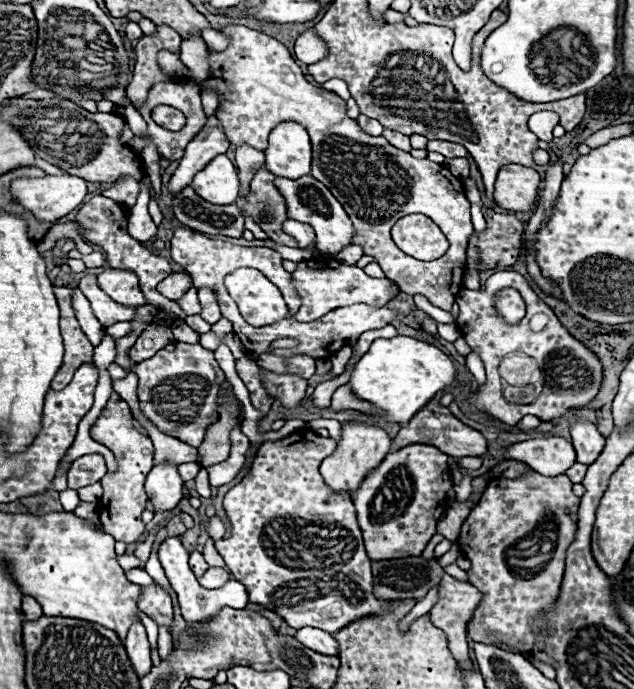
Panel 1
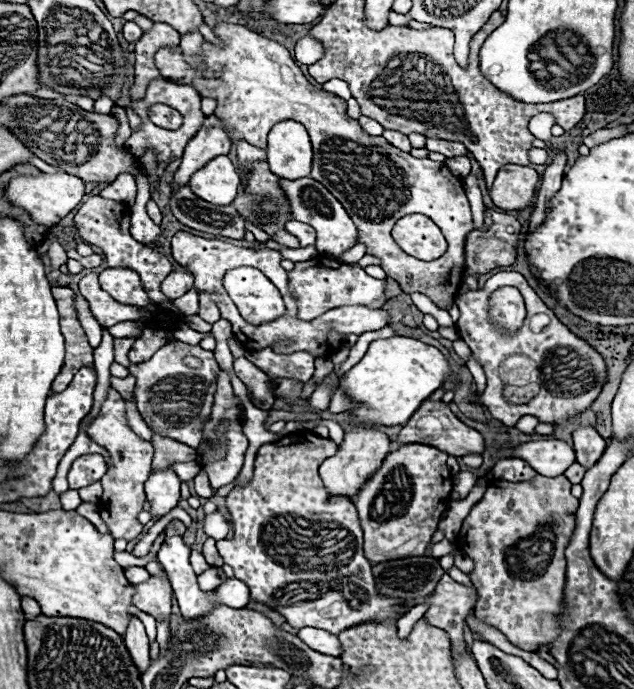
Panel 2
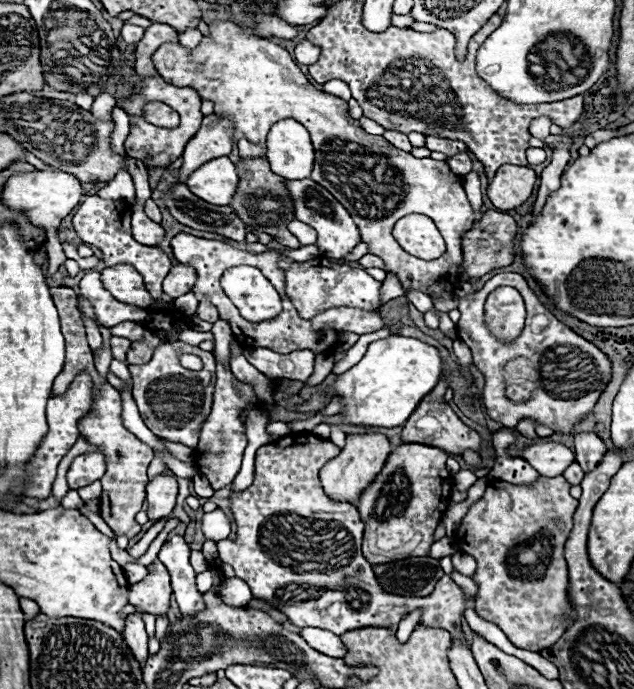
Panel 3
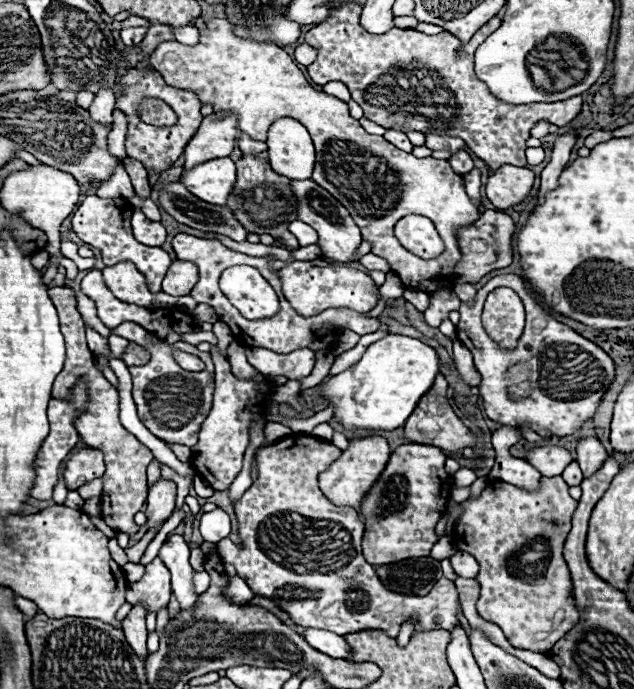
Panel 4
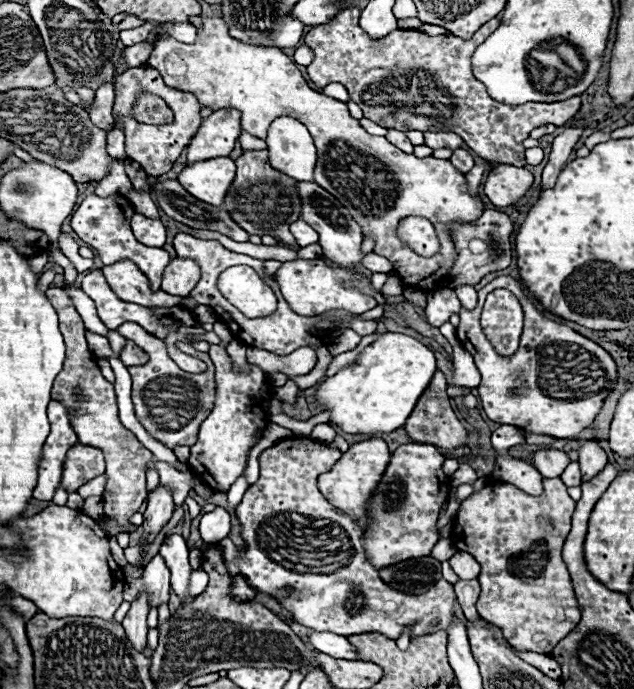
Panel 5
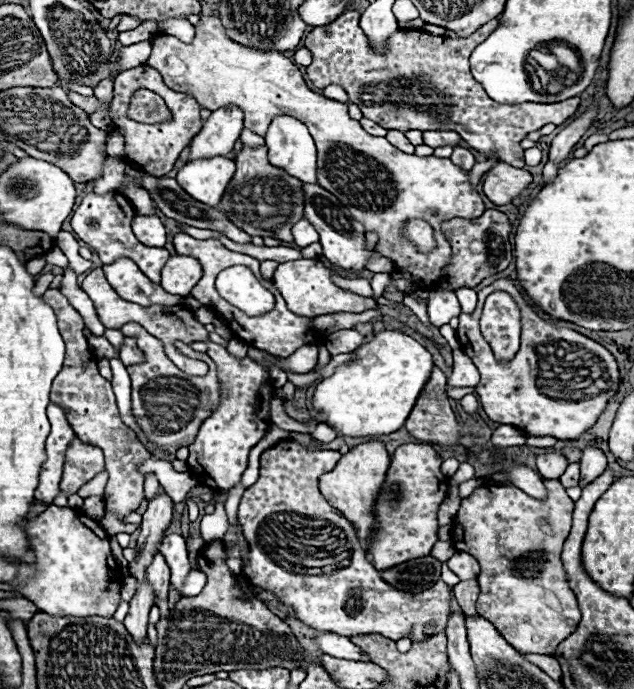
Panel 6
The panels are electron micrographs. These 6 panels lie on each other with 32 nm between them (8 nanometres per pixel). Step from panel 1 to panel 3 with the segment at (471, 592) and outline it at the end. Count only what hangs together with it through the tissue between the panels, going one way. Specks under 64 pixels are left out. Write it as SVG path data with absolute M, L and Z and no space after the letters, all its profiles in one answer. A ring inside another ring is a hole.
M298 434L300 442L304 440L302 444L280 446L284 442L278 442L278 444L266 444L258 450L254 482L246 490L234 492L230 496L230 510L232 510L232 516L236 522L236 540L220 540L218 542L218 552L220 552L222 562L230 564L236 572L236 578L242 578L250 586L252 598L270 602L274 608L278 608L280 612L284 612L288 616L290 624L294 624L298 628L314 626L314 628L330 630L334 634L344 634L358 626L390 626L396 632L398 622L408 612L412 612L414 608L422 608L420 622L424 626L444 628L452 636L458 636L462 632L462 618L466 612L464 590L450 576L442 576L440 582L436 584L434 592L424 598L402 598L402 596L386 594L380 588L370 562L366 562L366 558L362 556L364 526L360 522L356 506L352 506L348 502L330 500L320 486L318 472L320 472L322 464L326 464L330 458L334 458L340 452L340 448L336 444L332 444L330 440L322 440L312 434L308 434L306 436L308 440L306 440L304 436L306 434ZM302 552L304 554L308 552L308 558L304 558L306 562L320 562L320 566L324 566L324 572L310 570L310 572L296 574L294 566L302 564L302 560L300 560Z

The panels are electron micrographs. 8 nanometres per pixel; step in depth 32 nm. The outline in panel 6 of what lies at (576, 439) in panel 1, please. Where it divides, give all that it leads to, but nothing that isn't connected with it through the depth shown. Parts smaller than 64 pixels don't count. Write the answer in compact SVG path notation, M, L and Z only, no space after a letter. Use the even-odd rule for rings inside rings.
M594 444L592 446L586 446L582 450L582 458L580 458L580 470L582 470L580 486L586 486L594 478L598 478L598 474L602 474L606 466L608 466L606 454L598 446L594 446Z

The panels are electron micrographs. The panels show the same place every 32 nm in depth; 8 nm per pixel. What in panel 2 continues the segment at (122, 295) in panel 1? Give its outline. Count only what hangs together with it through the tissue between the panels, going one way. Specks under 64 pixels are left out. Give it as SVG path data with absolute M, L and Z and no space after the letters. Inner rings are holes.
M106 268L98 276L98 282L102 290L106 290L120 304L138 306L138 308L150 304L146 292L142 290L138 274L134 274L134 270L130 268Z

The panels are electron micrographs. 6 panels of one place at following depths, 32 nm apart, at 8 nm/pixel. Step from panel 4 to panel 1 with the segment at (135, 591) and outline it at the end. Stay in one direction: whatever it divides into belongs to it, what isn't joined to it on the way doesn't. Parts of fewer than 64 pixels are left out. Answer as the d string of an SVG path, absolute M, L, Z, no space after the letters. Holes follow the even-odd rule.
M158 584L146 588L142 586L142 598L138 600L138 608L148 614L158 626L168 628L172 632L172 622L174 622L174 612L172 612L172 602L166 590L162 590Z

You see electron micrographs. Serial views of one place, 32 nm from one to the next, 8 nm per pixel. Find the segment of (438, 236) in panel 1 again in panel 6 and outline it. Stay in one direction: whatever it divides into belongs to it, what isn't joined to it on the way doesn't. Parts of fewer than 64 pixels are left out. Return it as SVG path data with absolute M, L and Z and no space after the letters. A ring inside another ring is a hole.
M408 220L402 228L402 234L414 242L414 246L418 248L418 252L430 252L434 250L436 242L434 242L434 230L426 220Z

